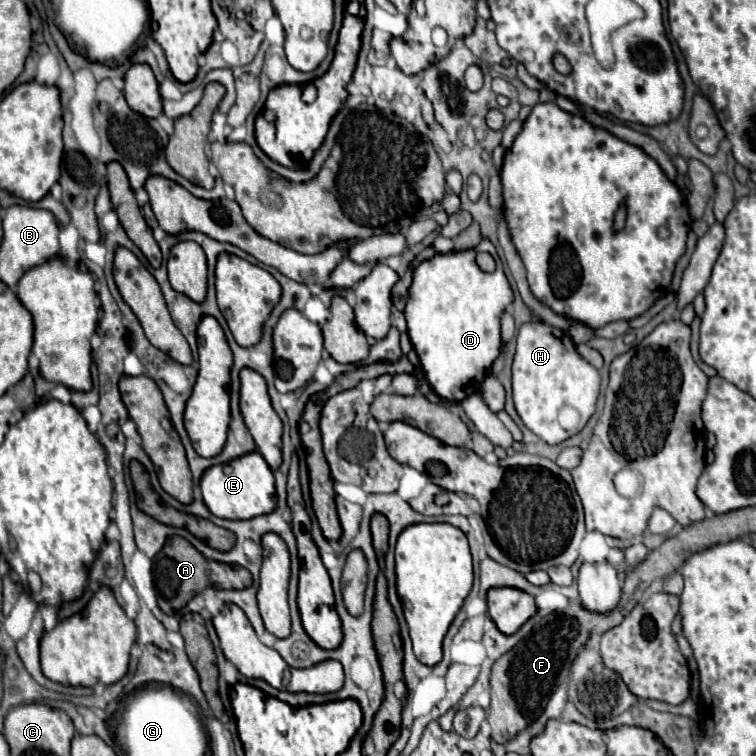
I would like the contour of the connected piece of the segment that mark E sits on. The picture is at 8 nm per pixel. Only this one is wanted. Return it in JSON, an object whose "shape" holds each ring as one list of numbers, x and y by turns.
{"shape":[[258,451,242,455,226,465,210,467,202,475,200,487,202,487,204,503,210,509,210,513,216,517,222,517,222,519,246,521,248,517,260,517,264,513,272,513,272,509,276,509,274,475]]}

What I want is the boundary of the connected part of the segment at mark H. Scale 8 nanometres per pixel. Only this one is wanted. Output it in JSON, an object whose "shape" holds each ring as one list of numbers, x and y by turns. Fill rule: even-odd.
{"shape":[[530,321,524,323,518,331,516,355,512,363,512,389,514,406,522,423,548,445,558,445,576,435,594,415,600,393,600,375,588,361,578,355,572,337,566,331,554,329,548,323],[564,405,576,407,580,413,580,423,574,431,564,429,558,421,558,413]]}

